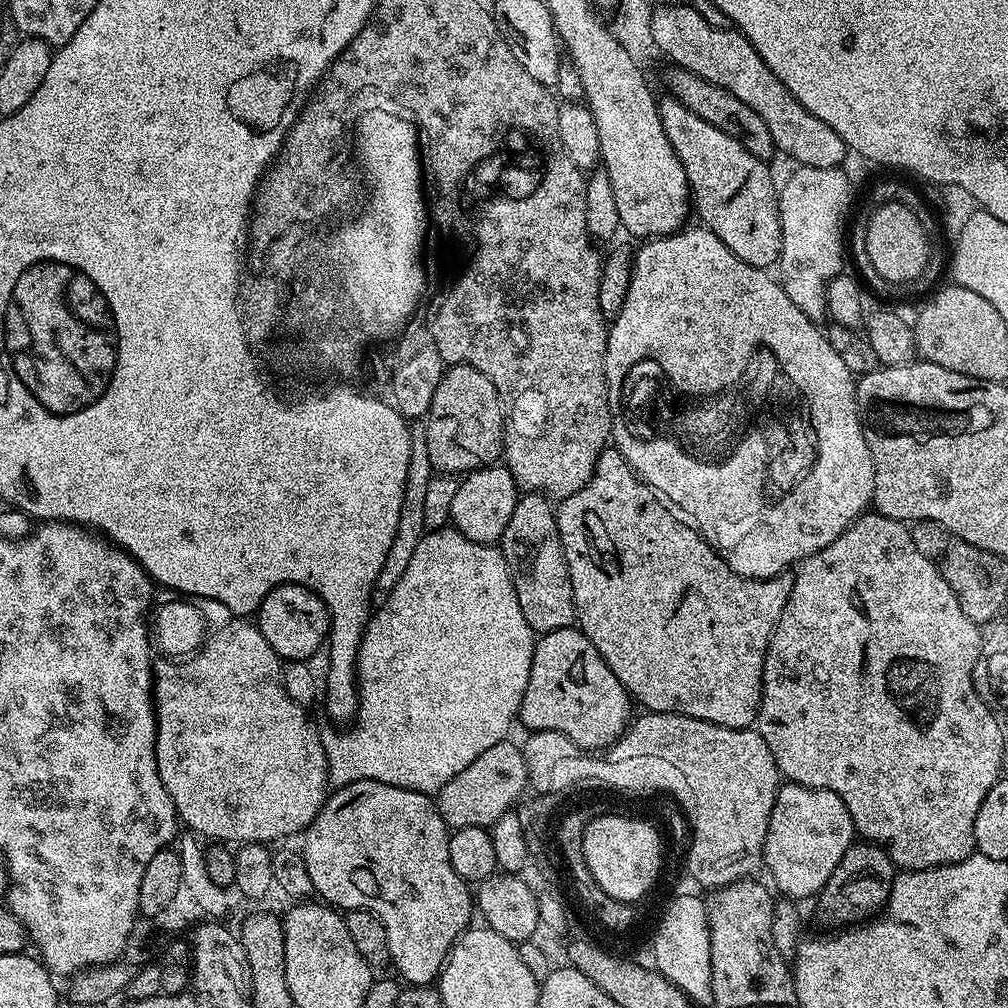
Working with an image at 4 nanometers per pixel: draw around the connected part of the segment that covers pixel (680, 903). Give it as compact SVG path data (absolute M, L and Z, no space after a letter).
M676 896L664 908L656 933L652 936L652 956L656 959L655 971L660 972L674 986L682 989L697 1005L712 1003L712 971L710 970L710 926L708 925L708 905L696 896Z

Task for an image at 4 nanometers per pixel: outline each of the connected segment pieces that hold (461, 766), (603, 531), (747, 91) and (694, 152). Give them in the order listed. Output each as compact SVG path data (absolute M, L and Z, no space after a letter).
M454 526L425 531L424 537L414 550L414 558L410 558L410 566L406 566L406 574L398 578L398 586L394 586L383 599L384 605L381 608L379 605L369 615L368 625L360 643L360 659L356 661L356 693L360 704L356 707L355 721L343 730L336 730L340 732L325 731L322 736L328 763L328 779L336 786L373 780L406 790L435 794L442 790L442 786L446 786L446 782L450 782L450 778L454 778L454 774L462 774L462 770L466 770L466 766L470 766L470 762L474 762L478 754L486 754L490 746L505 739L512 723L517 723L538 636L532 631L530 622L526 622L522 606L518 606L518 594L514 590L514 582L510 578L503 552L499 547L479 544L466 538L466 534L462 534Z
M614 446L604 449L604 453L600 455L594 466L594 474L590 478L590 482L586 482L586 486L582 486L582 490L578 490L578 494L570 494L564 500L559 501L555 514L558 534L574 590L578 627L586 634L586 638L590 638L590 642L596 647L598 654L602 654L606 666L610 666L610 670L614 670L614 678L618 678L618 682L622 682L629 697L639 707L641 704L641 709L649 712L673 712L679 716L698 718L727 728L752 728L755 725L756 716L760 712L760 691L762 690L766 650L772 637L772 631L776 629L782 610L790 598L790 590L796 581L795 575L791 571L786 571L781 572L779 576L772 576L768 580L755 580L730 570L730 566L705 542L695 527L687 519L677 515L646 481L640 479L636 475L636 471L628 465L624 455Z
M682 2L668 4L665 8L657 7L652 13L653 42L657 49L672 59L671 63L687 72L706 78L706 82L714 82L714 86L722 86L722 90L730 90L734 98L739 98L750 106L766 122L770 134L774 138L777 149L785 152L795 163L809 168L839 168L843 165L849 147L844 139L822 118L814 118L776 75L762 62L758 50L742 35L741 32L728 28L715 28L690 6Z
M671 98L659 101L662 126L666 130L666 138L670 138L670 146L678 154L682 162L682 170L686 170L688 190L694 212L700 215L699 223L712 229L714 235L728 247L742 262L755 268L771 269L779 261L782 250L782 226L780 225L780 197L777 181L772 181L769 165L760 160L741 140L730 138L722 130L710 126L702 118L698 118L682 102Z

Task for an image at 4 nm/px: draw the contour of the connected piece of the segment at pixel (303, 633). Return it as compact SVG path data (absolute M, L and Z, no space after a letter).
M298 583L280 584L270 590L270 594L260 602L259 616L259 630L281 661L308 660L319 648L321 651L325 647L330 627L326 606L318 594Z

